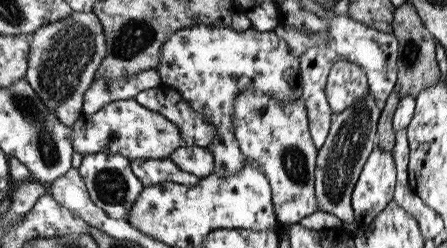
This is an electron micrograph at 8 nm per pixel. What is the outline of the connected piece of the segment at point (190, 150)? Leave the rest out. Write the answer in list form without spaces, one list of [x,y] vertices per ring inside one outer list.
[[[179,147],[169,155],[169,161],[173,161],[177,167],[181,167],[183,171],[195,175],[197,179],[209,177],[215,169],[215,157],[211,153],[209,147]]]

